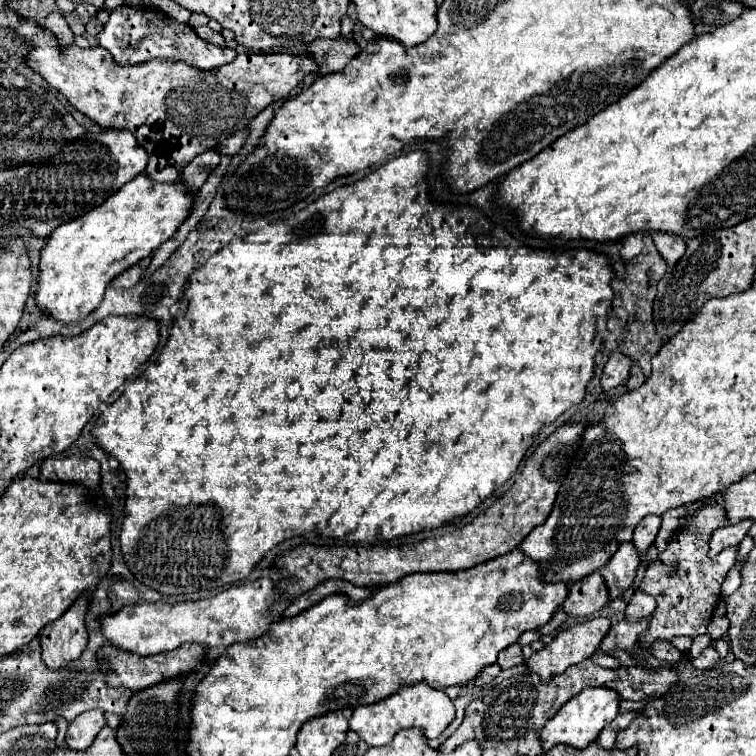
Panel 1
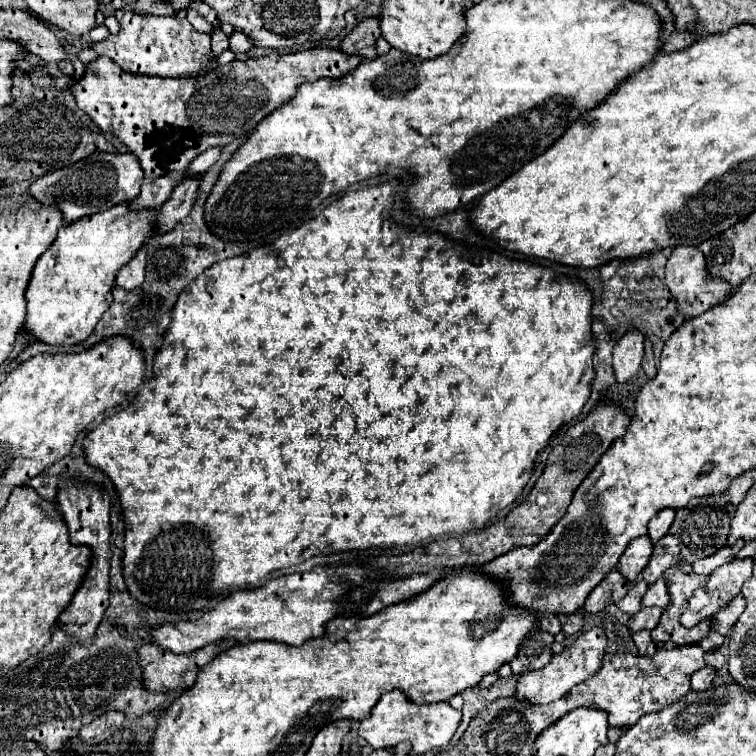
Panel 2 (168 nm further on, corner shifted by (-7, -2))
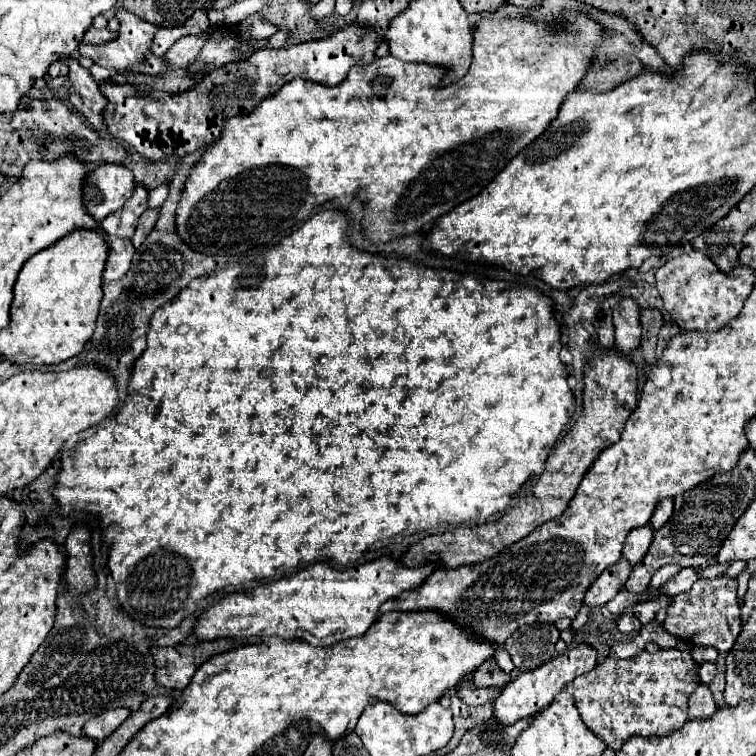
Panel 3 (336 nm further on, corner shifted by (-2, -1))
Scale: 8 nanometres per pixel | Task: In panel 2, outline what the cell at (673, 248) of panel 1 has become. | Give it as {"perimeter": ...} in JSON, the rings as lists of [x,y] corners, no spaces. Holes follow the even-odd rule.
{"perimeter":[[[678,246],[672,250],[668,264],[666,264],[666,286],[676,300],[678,312],[684,318],[694,318],[694,316],[704,314],[708,308],[714,308],[718,304],[722,304],[724,300],[728,300],[728,296],[734,292],[734,288],[730,284],[726,284],[724,280],[708,276],[708,270],[704,264],[704,254],[694,246]]]}

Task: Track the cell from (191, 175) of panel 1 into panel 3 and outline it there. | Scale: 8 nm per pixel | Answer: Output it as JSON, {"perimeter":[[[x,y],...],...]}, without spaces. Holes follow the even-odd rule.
{"perimeter":[[[147,209],[147,211],[141,215],[139,225],[137,225],[137,231],[135,231],[133,239],[131,239],[131,243],[133,243],[135,247],[139,247],[139,245],[145,241],[145,237],[149,235],[149,231],[155,227],[157,219],[159,219],[159,209]]]}

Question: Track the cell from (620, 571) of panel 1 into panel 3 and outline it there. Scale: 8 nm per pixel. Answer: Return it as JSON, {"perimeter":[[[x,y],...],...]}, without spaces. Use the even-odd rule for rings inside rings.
{"perimeter":[[[649,525],[631,531],[631,535],[627,535],[627,539],[625,539],[623,559],[627,559],[631,563],[631,567],[637,565],[645,557],[647,549],[651,545],[651,539],[653,539],[653,531]]]}

